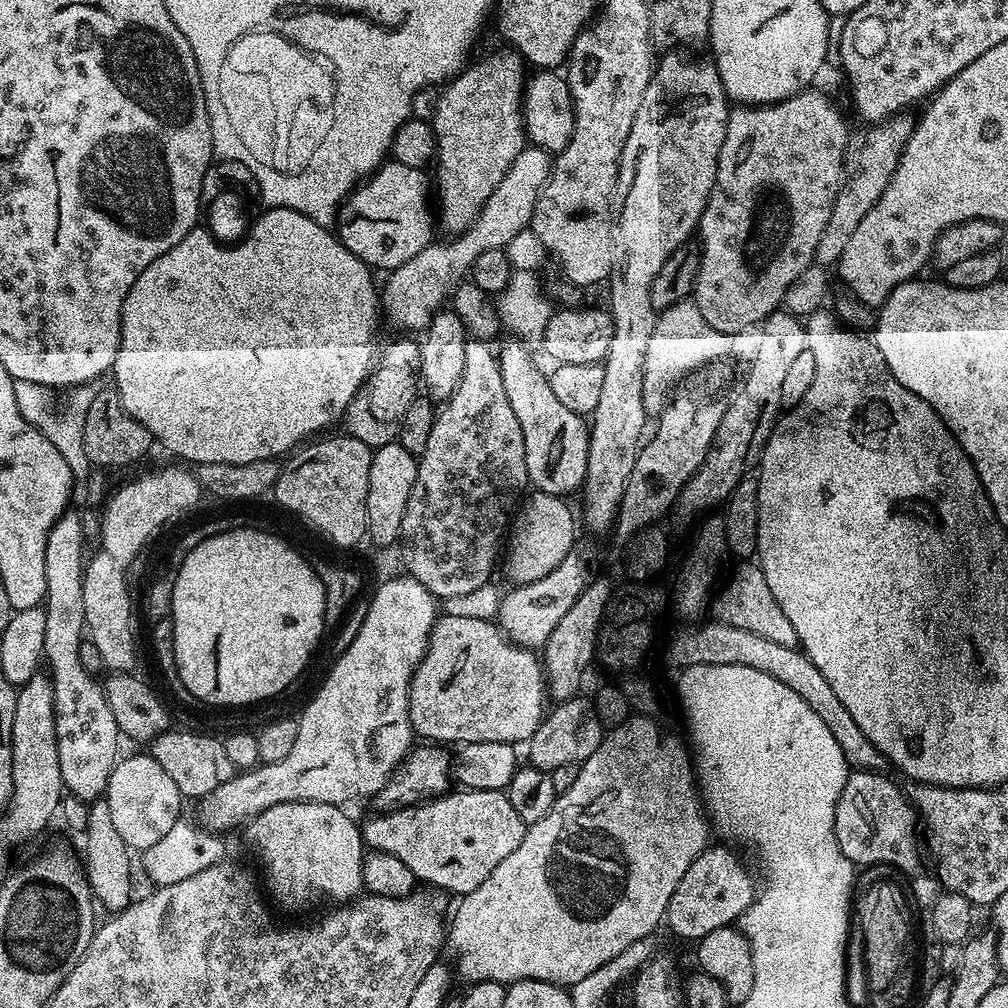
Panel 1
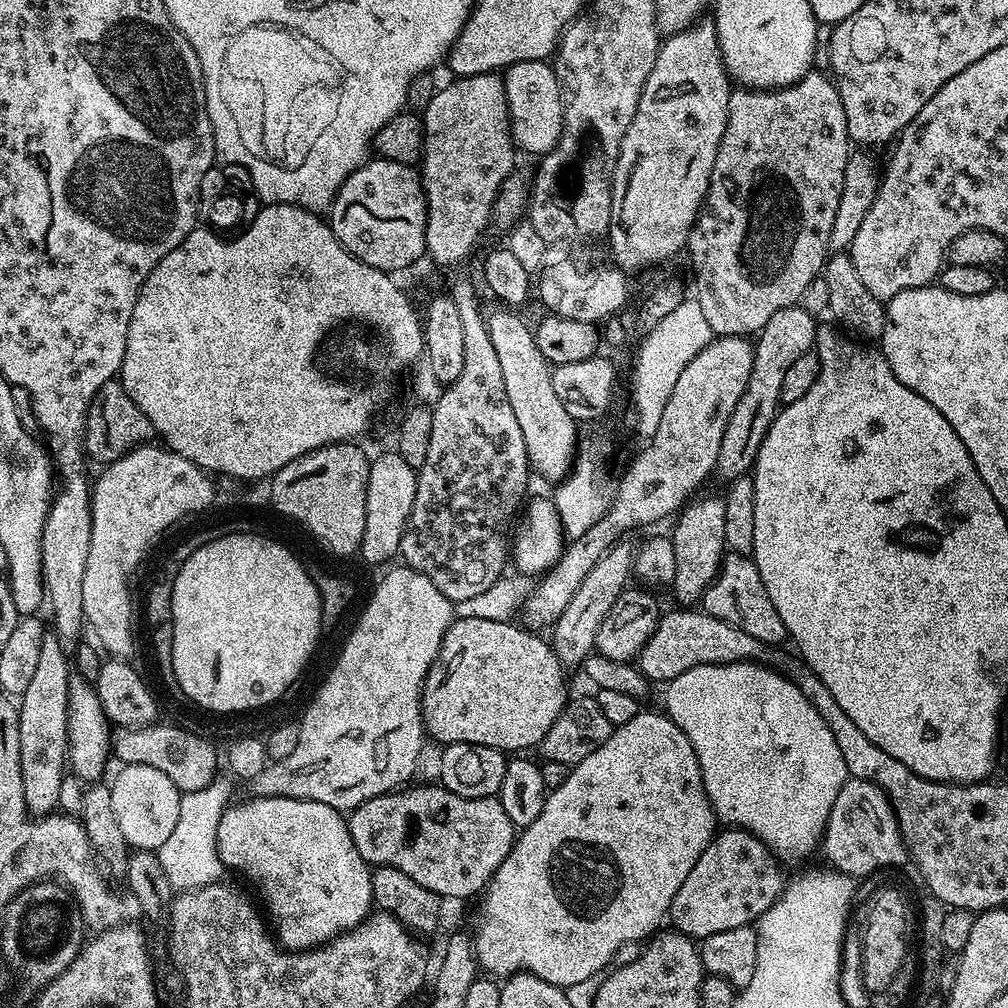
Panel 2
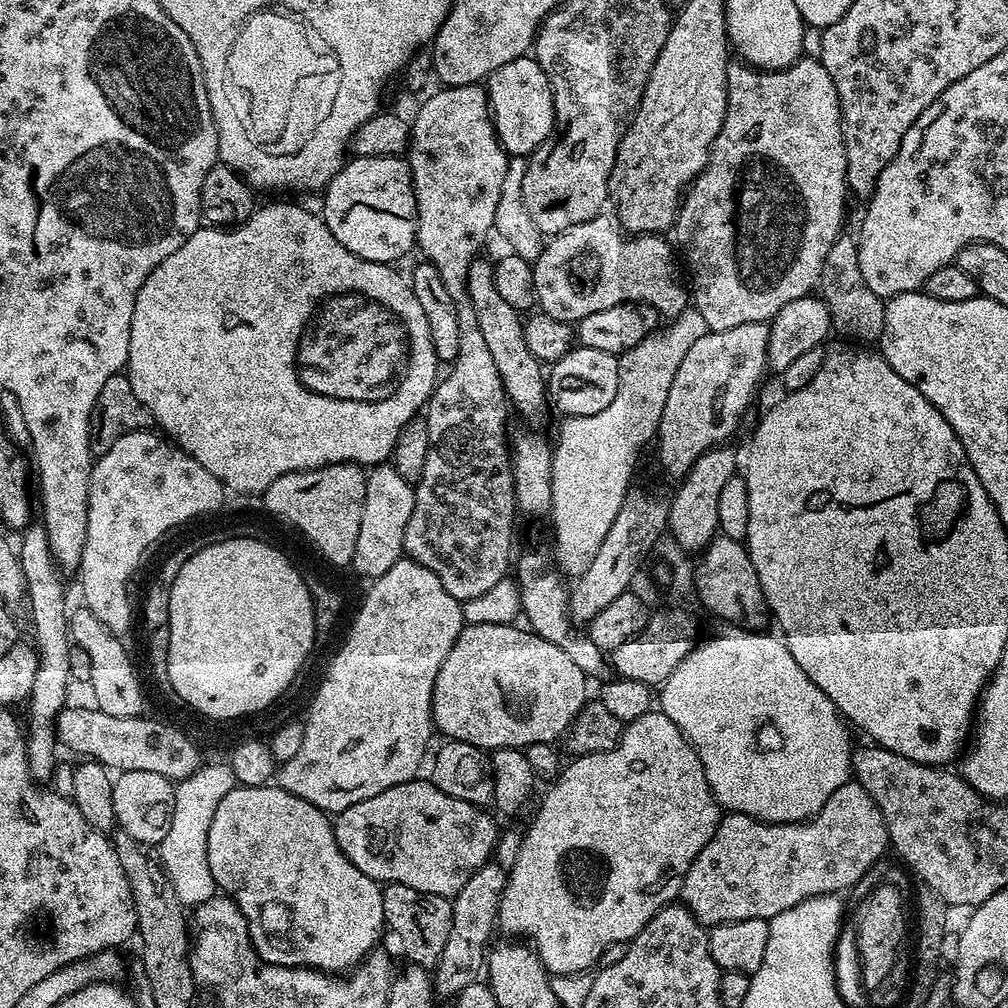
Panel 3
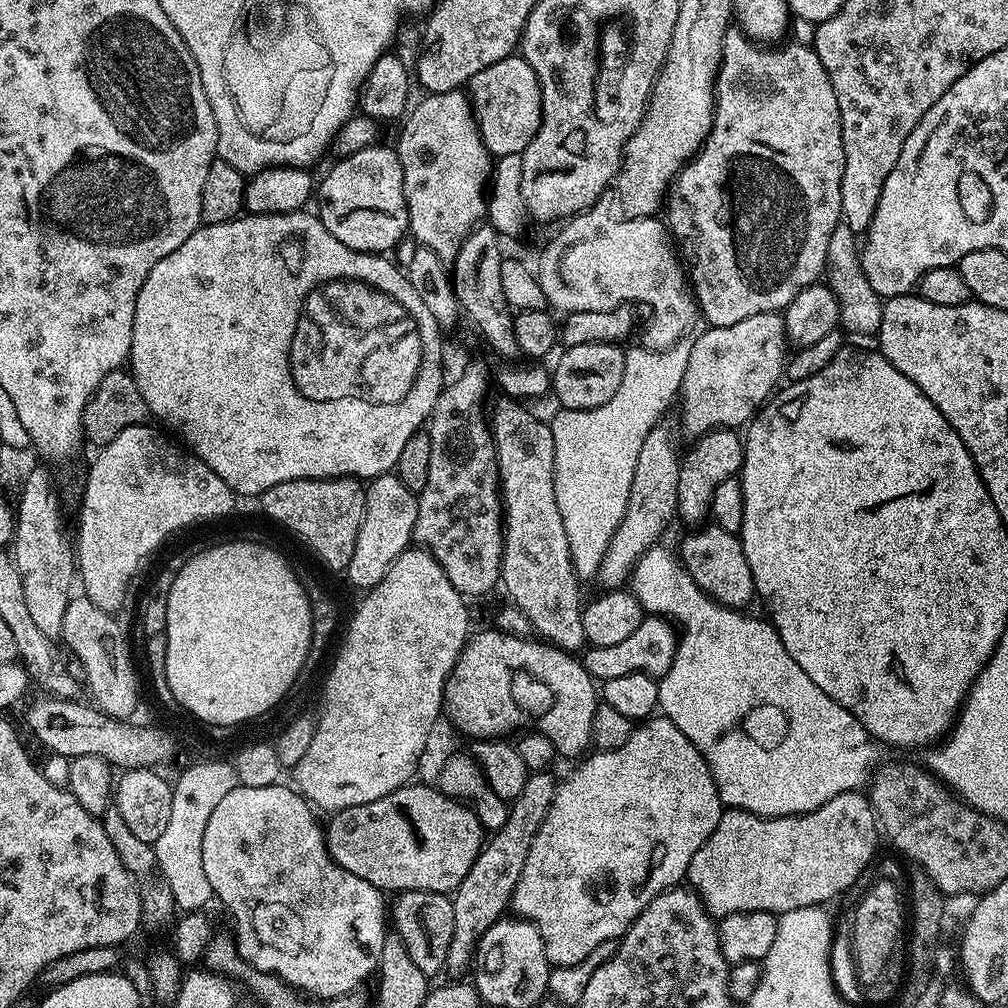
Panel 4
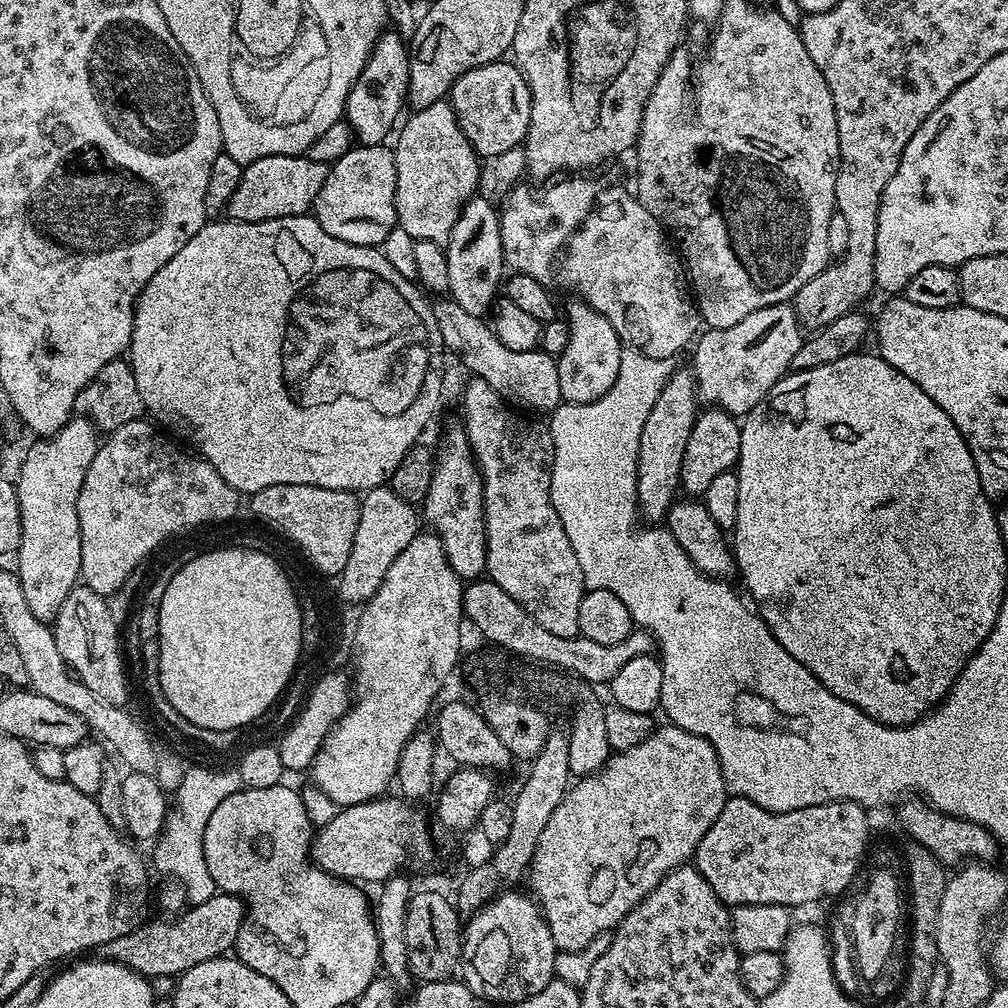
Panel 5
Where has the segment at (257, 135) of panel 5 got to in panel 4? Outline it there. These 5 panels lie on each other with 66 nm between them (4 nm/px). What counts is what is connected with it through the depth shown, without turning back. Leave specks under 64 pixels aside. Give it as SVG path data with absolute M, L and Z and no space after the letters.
M216 82L216 86L205 86L206 98L210 102L210 110L214 114L214 122L218 130L218 142L216 143L216 155L221 160L230 162L234 170L245 174L255 174L264 168L308 168L319 158L323 152L327 153L332 146L336 129L336 83L330 82L326 90L326 98L322 102L320 113L314 118L312 128L300 136L300 140L292 140L292 144L264 144L264 140L256 140L240 128L240 120L236 120L236 112L232 112L232 100L228 100L228 92L224 92L224 83Z

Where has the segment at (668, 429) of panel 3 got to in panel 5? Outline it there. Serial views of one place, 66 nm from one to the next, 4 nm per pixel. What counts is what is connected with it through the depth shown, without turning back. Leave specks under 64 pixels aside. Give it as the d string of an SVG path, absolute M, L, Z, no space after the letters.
M788 302L754 310L754 314L746 314L734 326L701 331L691 349L690 365L696 377L697 397L705 405L720 408L737 418L747 416L788 375L794 354L798 354L798 346L802 346L805 338L796 309Z

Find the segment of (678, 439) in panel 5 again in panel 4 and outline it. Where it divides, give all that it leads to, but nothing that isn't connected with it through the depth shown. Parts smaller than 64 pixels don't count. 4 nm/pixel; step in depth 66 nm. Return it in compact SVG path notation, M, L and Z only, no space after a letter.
M657 426L646 434L646 442L642 442L642 450L638 450L638 462L634 466L634 482L630 482L630 498L626 502L626 510L618 530L610 538L606 546L606 554L600 563L598 581L604 590L616 590L620 584L629 579L638 561L650 549L657 547L660 535L671 516L677 515L678 474L682 456L676 453L676 440L672 432L663 426Z

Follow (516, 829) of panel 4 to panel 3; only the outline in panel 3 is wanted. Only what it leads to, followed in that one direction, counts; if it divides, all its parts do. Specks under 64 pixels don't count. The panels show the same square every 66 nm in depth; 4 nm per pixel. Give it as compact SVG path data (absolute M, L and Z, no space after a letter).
M499 833L496 841L496 851L492 853L491 860L484 864L475 874L458 890L456 896L451 897L452 917L450 918L450 935L446 938L446 947L442 950L442 958L438 958L432 987L441 1001L451 1001L466 986L477 983L481 979L482 969L486 964L486 947L484 943L492 936L492 928L497 927L500 915L500 899L506 890L508 871L514 866L520 849L521 833Z

